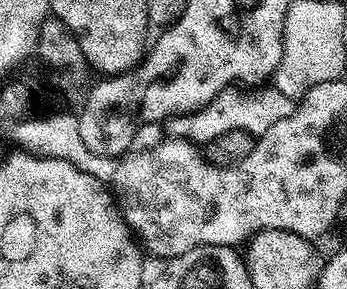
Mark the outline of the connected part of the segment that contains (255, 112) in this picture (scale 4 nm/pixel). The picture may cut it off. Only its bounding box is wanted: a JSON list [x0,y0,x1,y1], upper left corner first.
[166,84,296,144]

